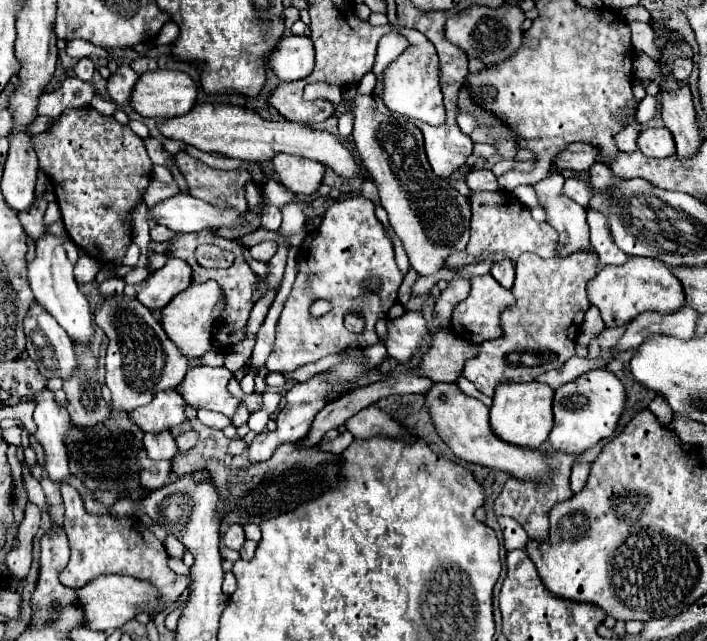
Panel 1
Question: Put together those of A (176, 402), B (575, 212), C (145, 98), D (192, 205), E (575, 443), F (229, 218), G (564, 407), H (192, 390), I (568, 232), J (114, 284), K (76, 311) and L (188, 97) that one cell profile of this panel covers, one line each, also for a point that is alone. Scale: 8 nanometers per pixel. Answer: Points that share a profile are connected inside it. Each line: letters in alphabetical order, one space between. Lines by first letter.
A
B I
C L
D F
E G
H
J
K

